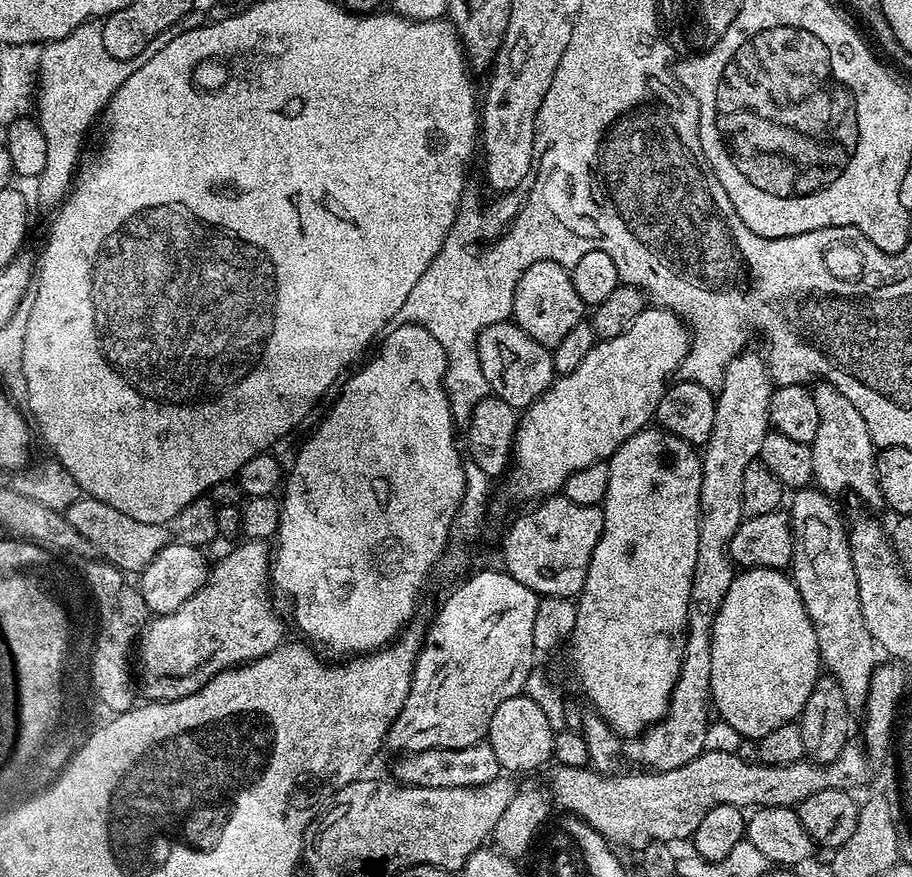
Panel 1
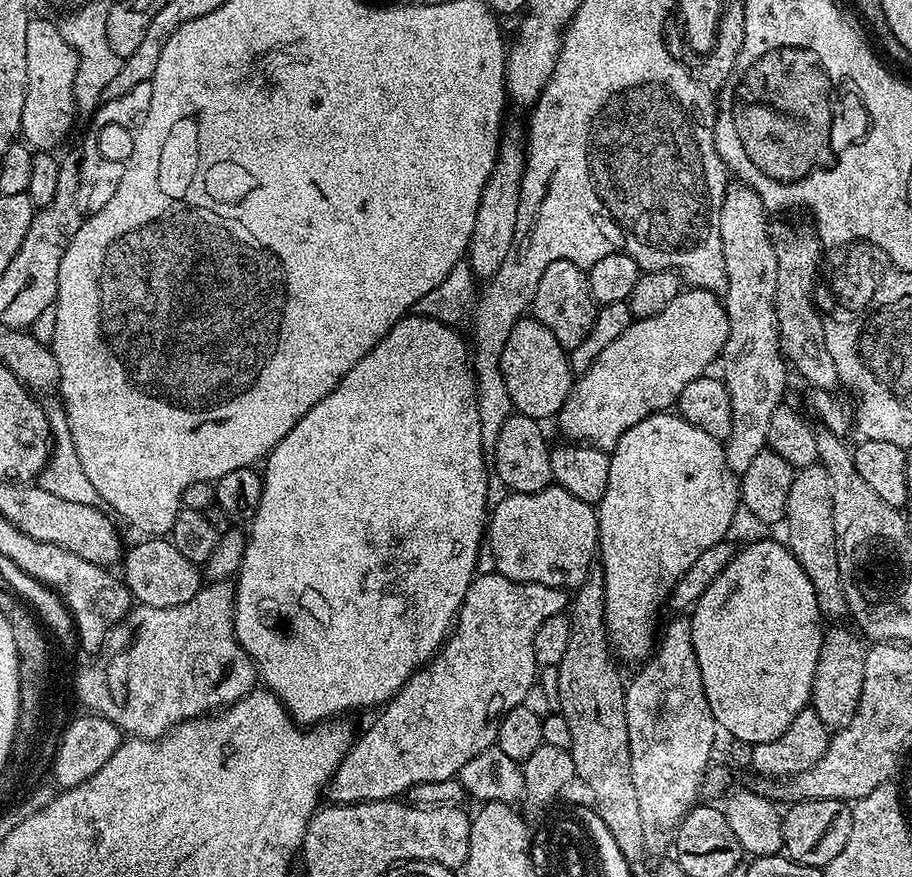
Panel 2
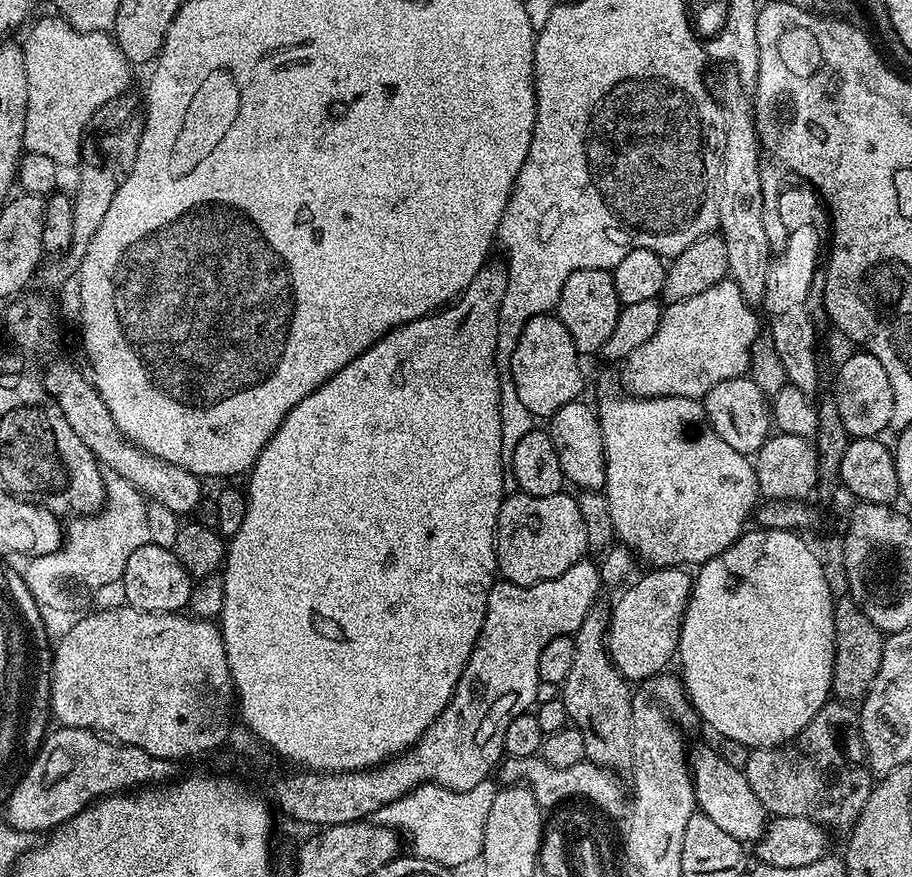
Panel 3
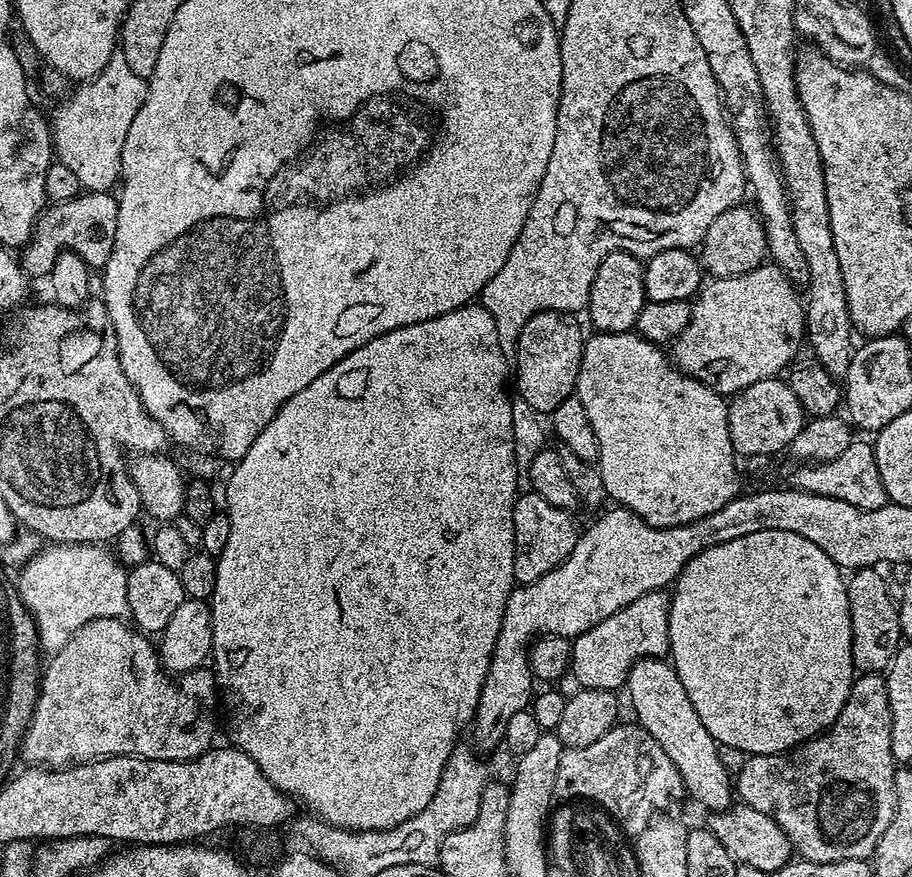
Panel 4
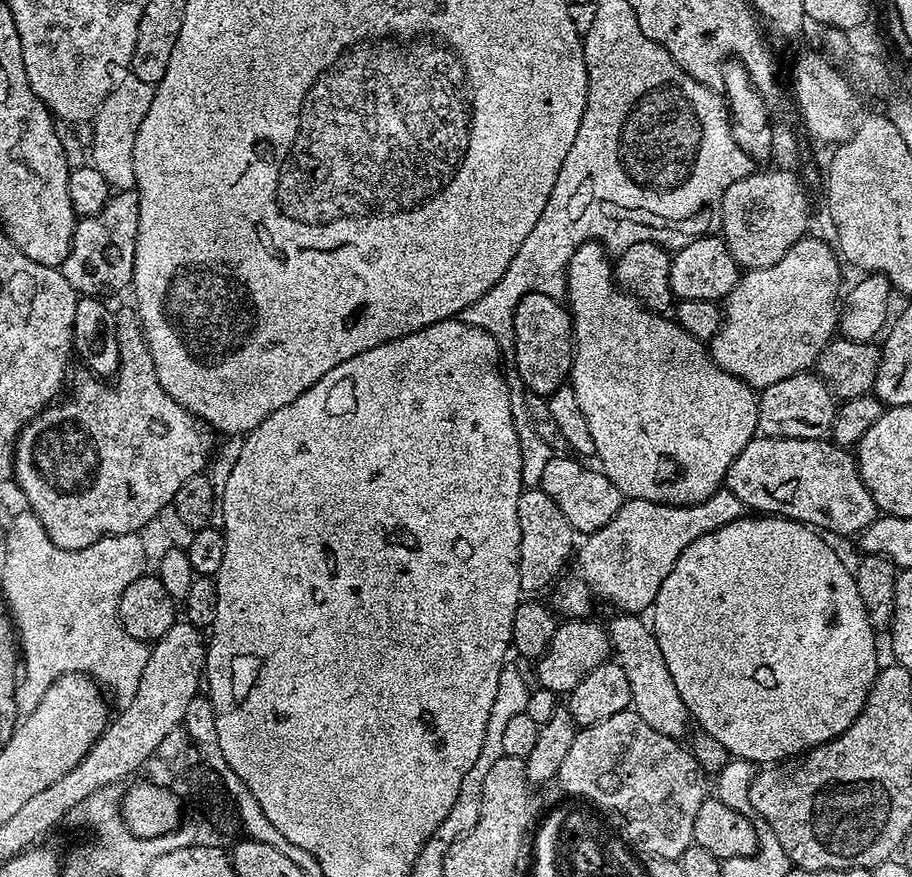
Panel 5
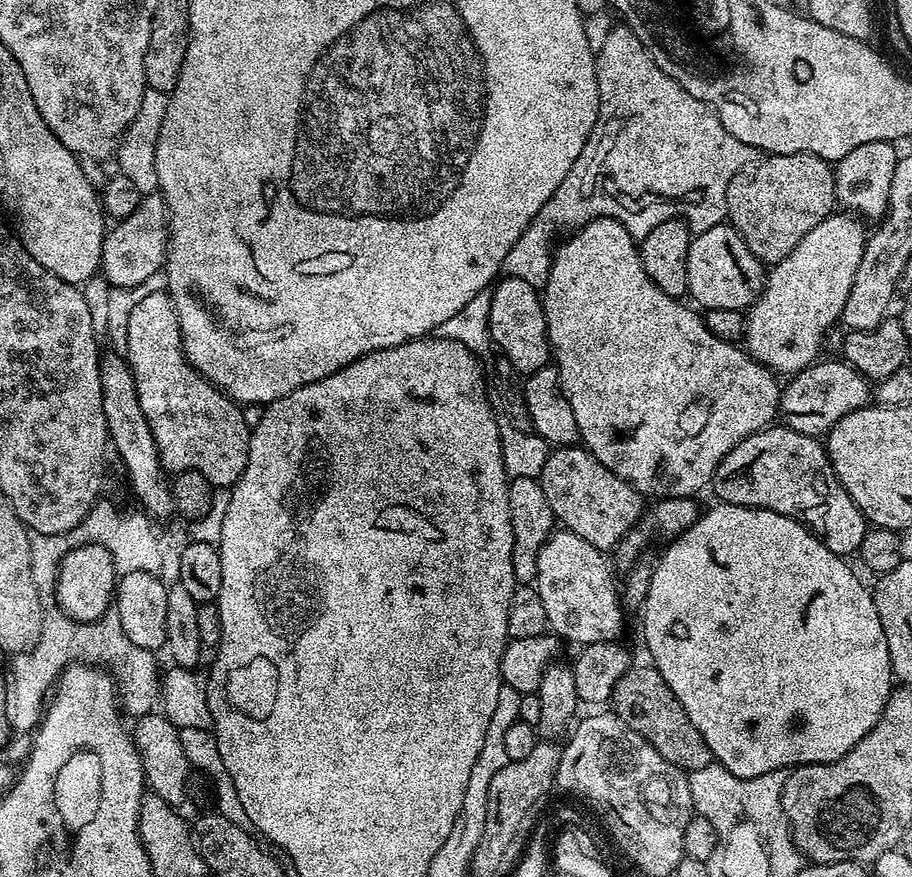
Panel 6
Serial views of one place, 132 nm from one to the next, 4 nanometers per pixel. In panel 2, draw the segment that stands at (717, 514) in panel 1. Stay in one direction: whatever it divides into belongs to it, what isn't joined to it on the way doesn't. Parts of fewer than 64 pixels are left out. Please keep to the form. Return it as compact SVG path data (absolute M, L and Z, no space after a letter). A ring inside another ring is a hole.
M732 182L724 189L724 197L722 198L722 210L720 211L720 233L722 234L722 254L726 258L726 278L728 279L728 287L722 293L724 301L724 309L728 315L728 337L726 338L726 346L720 351L718 357L718 368L721 368L722 379L726 390L730 394L730 410L732 411L732 429L728 435L728 439L723 441L724 453L726 454L726 463L730 466L730 470L737 474L746 470L746 466L750 466L750 462L758 455L768 443L768 431L770 430L770 417L774 414L774 410L785 399L784 391L788 388L788 376L790 377L790 368L784 359L784 353L780 351L780 331L778 330L778 318L776 317L776 295L778 294L778 258L774 254L774 244L768 233L768 225L770 223L769 213L764 207L764 203L758 194L749 184L741 184ZM691 619L674 620L665 632L663 629L658 647L639 668L640 673L633 680L627 681L624 690L626 730L630 734L630 774L634 774L634 790L638 793L638 810L642 810L645 829L653 833L672 834L684 815L697 803L696 794L701 793L704 774L713 763L712 751L716 748L716 732L718 733L710 702L706 702L702 670L698 670Z

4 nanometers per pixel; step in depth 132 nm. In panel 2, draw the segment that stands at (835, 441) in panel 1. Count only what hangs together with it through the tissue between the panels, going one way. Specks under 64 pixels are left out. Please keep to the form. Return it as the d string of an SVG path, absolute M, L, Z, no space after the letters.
M776 218L768 225L768 233L774 244L774 254L778 258L778 294L776 295L776 317L778 318L778 330L780 331L780 351L784 353L784 359L790 365L791 371L800 376L808 386L812 388L835 389L840 384L838 366L834 366L834 358L830 358L830 350L824 333L825 317L820 317L816 309L816 270L820 266L820 248L822 244L819 239L811 235L799 236L788 224L783 224L783 219Z

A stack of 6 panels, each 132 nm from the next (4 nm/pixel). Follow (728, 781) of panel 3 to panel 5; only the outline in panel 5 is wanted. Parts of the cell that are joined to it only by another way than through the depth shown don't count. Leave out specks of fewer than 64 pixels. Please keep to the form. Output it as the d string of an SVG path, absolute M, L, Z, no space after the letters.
M616 614L612 621L607 621L614 660L622 666L622 670L626 670L626 678L630 681L631 711L637 712L642 722L658 730L658 734L680 740L690 732L686 702L682 702L682 694L678 694L678 686L674 686L670 670L666 670L666 658L662 658L662 650L658 650L656 635L652 633L651 627L645 621L643 624L640 619L636 614Z

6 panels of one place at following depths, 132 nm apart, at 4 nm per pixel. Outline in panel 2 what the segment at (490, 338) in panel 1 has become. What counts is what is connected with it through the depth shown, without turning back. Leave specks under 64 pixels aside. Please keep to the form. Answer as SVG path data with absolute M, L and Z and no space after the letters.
M522 318L514 322L500 355L500 377L510 390L512 407L521 416L541 422L555 417L562 410L570 394L574 377L570 370L568 352L535 318Z

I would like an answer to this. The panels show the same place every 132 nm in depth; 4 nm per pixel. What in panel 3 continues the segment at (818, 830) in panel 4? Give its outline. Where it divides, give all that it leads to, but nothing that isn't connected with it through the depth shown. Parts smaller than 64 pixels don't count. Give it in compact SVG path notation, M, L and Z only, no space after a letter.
M832 698L788 743L780 744L776 748L751 749L746 766L742 771L744 777L750 782L750 790L754 790L754 794L758 794L758 802L762 802L765 813L790 818L810 818L814 822L823 824L825 829L831 830L833 833L835 833L834 831L847 833L858 822L858 818L862 814L862 806L866 806L866 798L870 798L872 793L874 776L865 760L864 742L860 739L857 709L851 703Z

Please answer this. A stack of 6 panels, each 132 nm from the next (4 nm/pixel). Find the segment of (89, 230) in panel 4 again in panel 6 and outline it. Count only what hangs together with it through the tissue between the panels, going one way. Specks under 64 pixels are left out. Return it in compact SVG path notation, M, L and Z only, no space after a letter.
M148 194L141 199L138 210L115 221L105 231L100 254L100 272L113 289L136 288L144 284L156 271L163 269L168 255L168 206L159 194Z

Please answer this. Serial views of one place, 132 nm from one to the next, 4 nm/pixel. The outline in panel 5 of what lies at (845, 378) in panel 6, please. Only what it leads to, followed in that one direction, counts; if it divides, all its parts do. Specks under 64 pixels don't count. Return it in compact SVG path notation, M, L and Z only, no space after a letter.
M811 371L799 372L798 374L794 374L790 378L786 378L782 382L774 382L774 386L765 388L759 393L758 399L760 405L758 406L756 427L758 429L759 435L775 437L781 436L782 438L798 438L799 440L823 440L832 431L832 423L834 422L834 418L836 417L836 409L838 407L837 401L834 399L832 393L829 392L828 388L825 387L823 380L814 375Z

